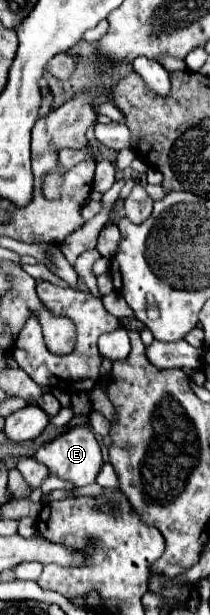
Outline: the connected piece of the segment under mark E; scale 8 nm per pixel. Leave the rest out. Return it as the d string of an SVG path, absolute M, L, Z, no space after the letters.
M80 425L76 429L70 429L68 433L52 439L50 443L42 445L36 455L34 455L36 461L40 461L42 465L46 465L50 469L50 473L54 473L56 477L64 479L64 481L70 481L74 483L76 487L84 487L84 485L92 485L96 483L96 477L104 465L104 459L102 459L102 451L100 451L100 445L92 433L92 429L86 425Z

